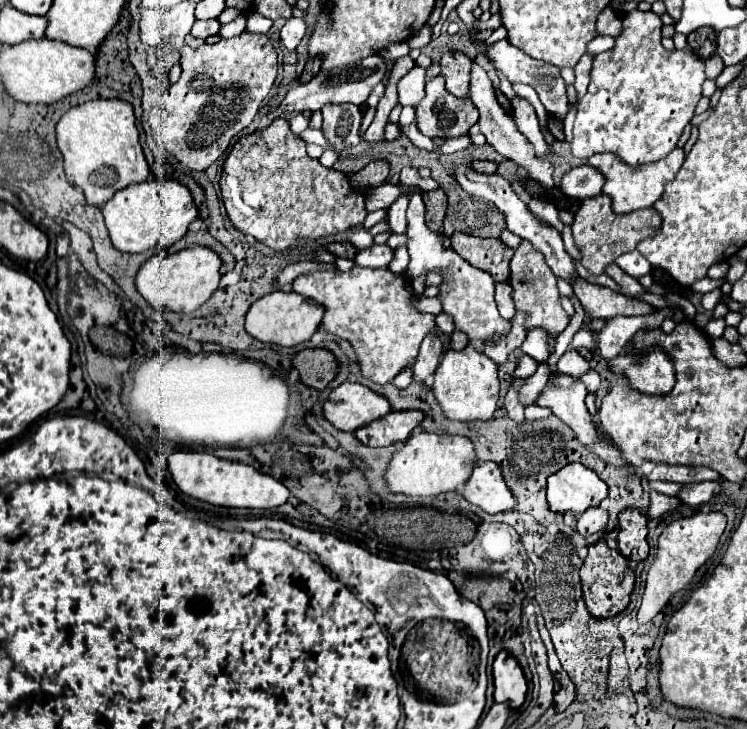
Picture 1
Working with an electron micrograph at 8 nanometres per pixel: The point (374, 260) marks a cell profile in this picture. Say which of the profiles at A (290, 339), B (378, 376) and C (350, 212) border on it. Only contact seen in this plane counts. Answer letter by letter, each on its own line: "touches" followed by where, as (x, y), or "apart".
A: apart
B: touches (370, 267)
C: apart

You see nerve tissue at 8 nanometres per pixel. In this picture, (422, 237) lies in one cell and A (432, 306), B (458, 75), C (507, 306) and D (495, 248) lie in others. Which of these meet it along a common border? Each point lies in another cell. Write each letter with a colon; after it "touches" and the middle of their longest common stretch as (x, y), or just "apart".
A: touches (441, 303)
B: apart
C: touches (497, 307)
D: touches (472, 264)

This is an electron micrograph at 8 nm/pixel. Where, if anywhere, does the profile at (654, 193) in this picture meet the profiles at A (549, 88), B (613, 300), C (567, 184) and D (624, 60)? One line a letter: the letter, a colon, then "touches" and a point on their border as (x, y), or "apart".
A: apart
B: apart
C: touches (598, 173)
D: touches (628, 164)

